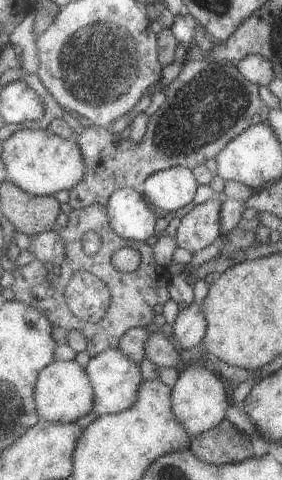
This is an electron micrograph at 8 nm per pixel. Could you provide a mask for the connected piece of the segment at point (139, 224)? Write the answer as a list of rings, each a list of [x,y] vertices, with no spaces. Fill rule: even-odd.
[[[121,188],[111,196],[108,208],[112,226],[120,236],[144,241],[156,233],[158,216],[146,202],[141,189]]]

